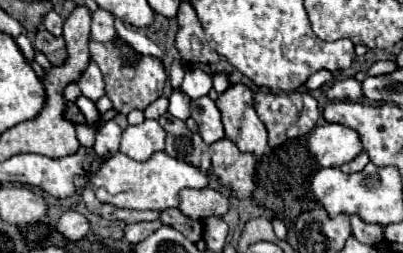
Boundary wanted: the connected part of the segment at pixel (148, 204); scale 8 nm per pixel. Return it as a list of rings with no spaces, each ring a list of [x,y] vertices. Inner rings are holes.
[[[163,151],[151,155],[151,159],[143,163],[123,153],[115,153],[113,157],[101,163],[97,173],[75,177],[75,187],[79,195],[87,185],[91,185],[91,189],[95,191],[101,203],[109,203],[119,209],[153,209],[153,211],[165,211],[171,207],[179,207],[177,195],[181,189],[185,187],[201,189],[201,187],[207,187],[207,183],[209,183],[209,177],[203,171],[199,171],[193,165],[187,165],[185,161],[177,161]]]

